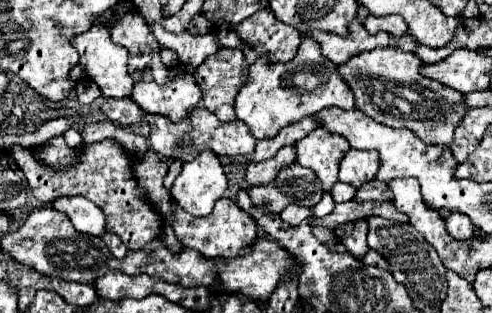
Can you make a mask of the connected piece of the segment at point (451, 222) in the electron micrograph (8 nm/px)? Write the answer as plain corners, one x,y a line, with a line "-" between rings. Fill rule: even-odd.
450,212
446,216
444,224
448,228
448,234
456,240
470,240
474,236
474,226
472,226
470,218
460,214
460,212

